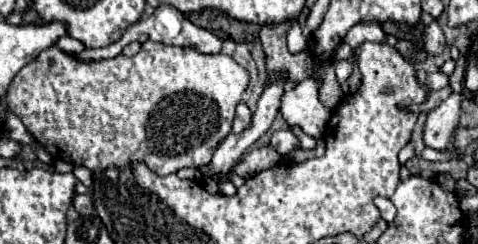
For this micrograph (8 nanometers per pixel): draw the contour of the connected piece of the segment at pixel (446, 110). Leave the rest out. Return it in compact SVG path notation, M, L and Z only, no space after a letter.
M450 94L450 98L446 98L436 110L428 114L424 132L422 132L422 140L428 148L434 148L434 150L446 148L452 132L458 126L460 102L462 102L462 96Z

